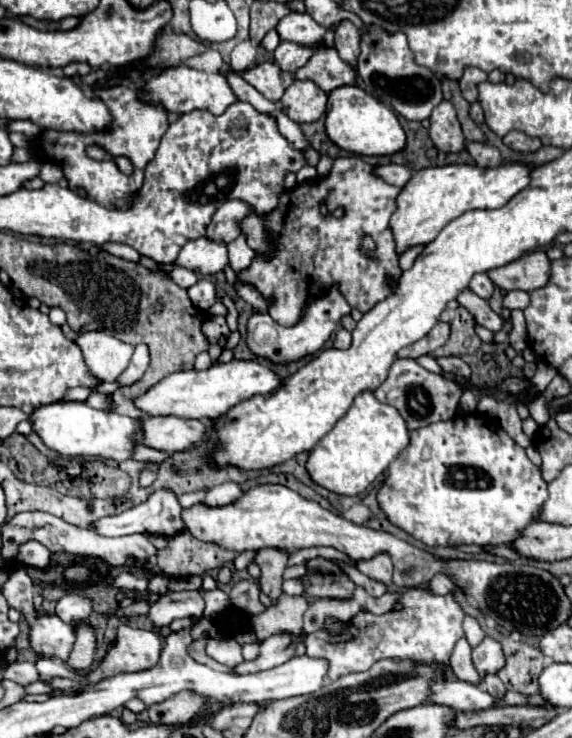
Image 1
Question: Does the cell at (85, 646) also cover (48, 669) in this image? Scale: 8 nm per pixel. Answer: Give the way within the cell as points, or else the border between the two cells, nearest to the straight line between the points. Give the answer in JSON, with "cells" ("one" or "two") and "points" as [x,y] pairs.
{"cells":"two","points":[[66,662],[73,670],[76,670],[80,673],[86,673]]}

